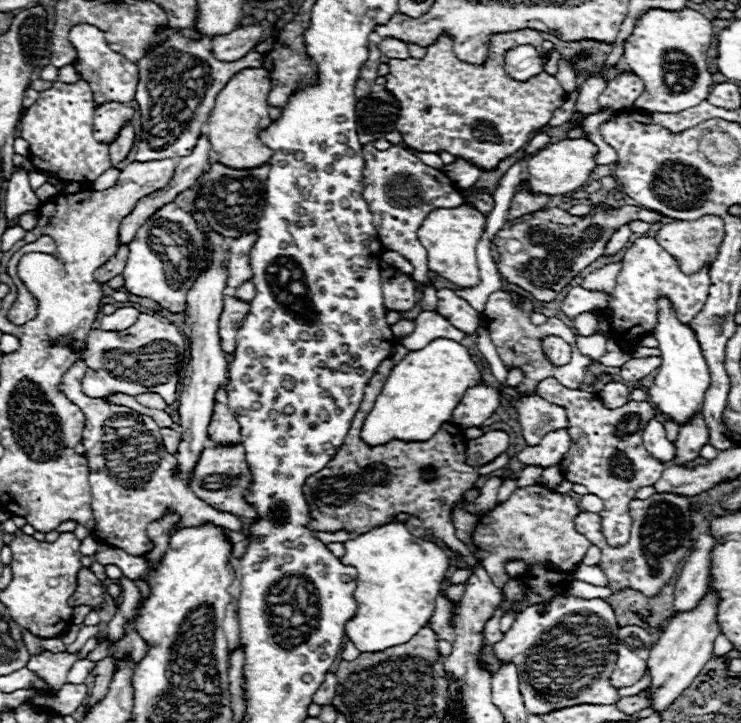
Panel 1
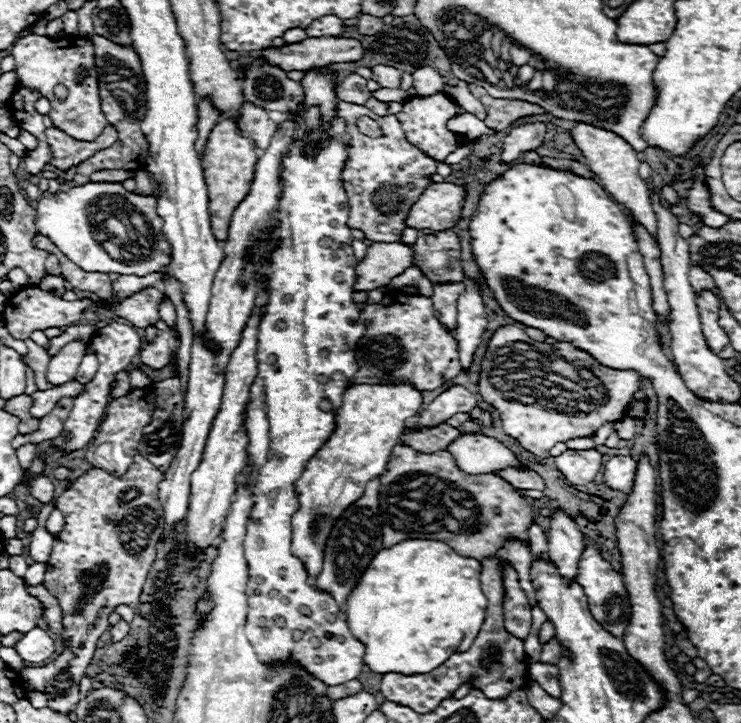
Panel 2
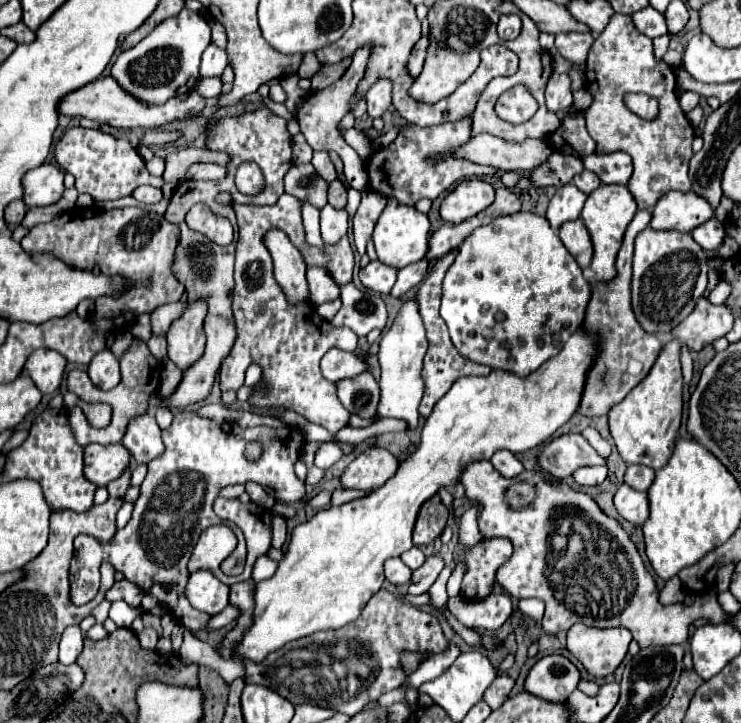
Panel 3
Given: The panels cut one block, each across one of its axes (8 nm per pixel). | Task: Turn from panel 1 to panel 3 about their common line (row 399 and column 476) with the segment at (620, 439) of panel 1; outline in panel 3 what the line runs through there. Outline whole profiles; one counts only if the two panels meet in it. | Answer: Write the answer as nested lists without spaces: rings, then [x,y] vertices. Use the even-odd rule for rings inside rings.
[[[506,538],[482,540],[472,548],[456,546],[454,562],[464,564],[462,596],[466,600],[480,600],[490,594],[494,584],[494,572],[512,554],[512,544]]]

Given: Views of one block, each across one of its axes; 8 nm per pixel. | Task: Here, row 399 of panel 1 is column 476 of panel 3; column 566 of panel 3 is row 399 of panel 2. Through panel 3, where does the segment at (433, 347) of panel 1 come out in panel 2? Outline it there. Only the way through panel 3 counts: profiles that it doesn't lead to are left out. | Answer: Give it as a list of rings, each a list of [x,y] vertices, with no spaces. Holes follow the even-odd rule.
[[[360,384],[350,386],[344,392],[342,406],[334,412],[334,432],[310,458],[300,480],[294,484],[300,506],[292,514],[292,554],[302,560],[310,584],[322,570],[324,544],[334,522],[364,494],[364,488],[372,478],[386,472],[392,448],[400,444],[406,418],[416,416],[420,404],[422,394],[408,384]]]

